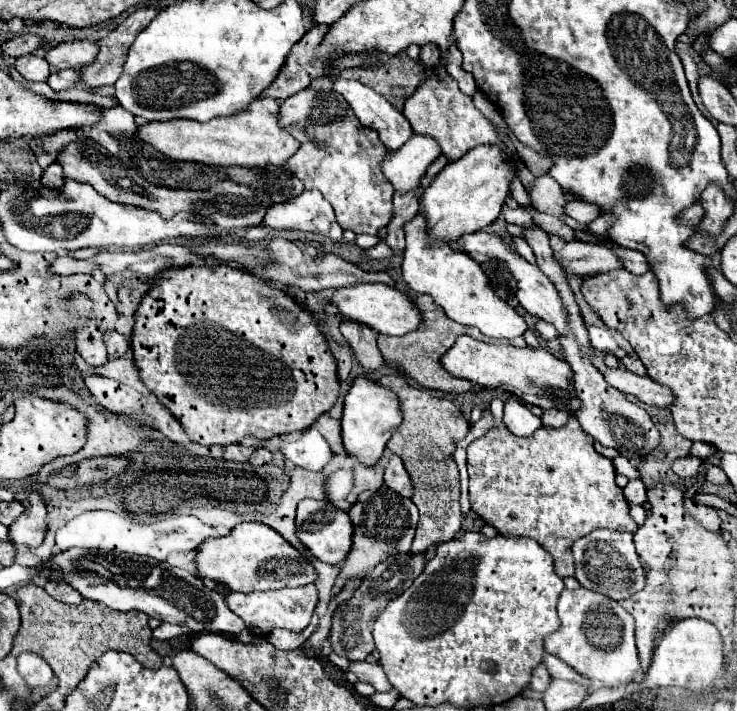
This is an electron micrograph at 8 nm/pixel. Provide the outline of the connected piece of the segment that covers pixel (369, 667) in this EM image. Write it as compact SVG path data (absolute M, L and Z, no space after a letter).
M360 661L360 663L352 663L352 665L350 665L350 671L356 673L356 677L358 677L360 681L370 683L376 691L392 691L392 689L394 689L394 687L390 685L384 669L380 669L380 665L372 665L372 663Z

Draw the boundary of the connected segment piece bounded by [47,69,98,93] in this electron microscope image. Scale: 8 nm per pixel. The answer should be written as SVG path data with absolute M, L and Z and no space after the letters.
M76 69L54 71L54 73L48 77L47 83L55 92L64 91L64 89L86 89L86 91L92 91L92 93L98 91L98 89L94 89L94 87L88 87L88 85L82 81L82 73L76 71Z

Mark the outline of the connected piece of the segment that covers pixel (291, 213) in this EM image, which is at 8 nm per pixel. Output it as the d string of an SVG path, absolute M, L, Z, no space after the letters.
M308 189L292 201L272 205L264 225L278 231L306 231L342 241L342 227L334 217L332 205L316 189Z

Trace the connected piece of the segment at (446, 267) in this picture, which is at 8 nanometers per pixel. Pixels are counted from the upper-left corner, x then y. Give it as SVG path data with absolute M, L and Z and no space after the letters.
M420 213L404 225L406 249L402 261L402 277L416 293L430 295L444 313L462 325L478 327L488 337L520 337L526 331L524 319L504 301L500 301L492 289L488 289L488 277L480 265L466 253L454 251L450 245L424 245L424 229L420 229Z

